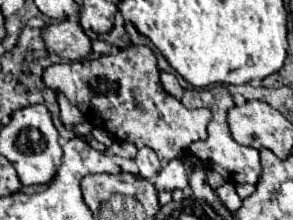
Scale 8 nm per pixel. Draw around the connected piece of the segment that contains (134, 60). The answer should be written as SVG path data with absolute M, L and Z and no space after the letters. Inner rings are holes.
M131 45L95 61L51 65L43 71L43 83L53 91L63 91L93 127L107 131L117 141L149 147L165 161L187 153L187 147L193 141L207 137L211 111L187 109L159 85L157 59L149 47Z

